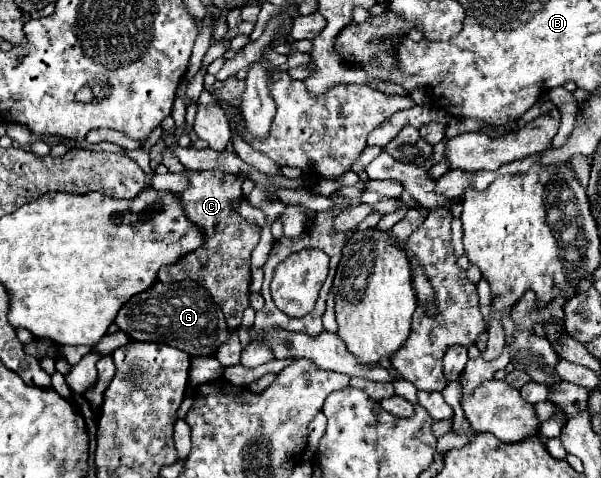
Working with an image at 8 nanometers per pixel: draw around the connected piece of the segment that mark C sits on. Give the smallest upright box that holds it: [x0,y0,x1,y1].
[158,150,260,328]

